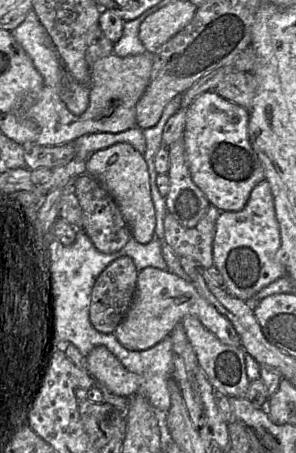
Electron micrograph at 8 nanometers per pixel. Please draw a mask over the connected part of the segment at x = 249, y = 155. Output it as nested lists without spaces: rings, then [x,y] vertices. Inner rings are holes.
[[[214,90],[200,94],[187,108],[183,130],[186,161],[194,184],[203,192],[210,205],[219,211],[242,210],[251,190],[264,179],[264,171],[248,137],[249,112],[242,106],[219,96]]]

